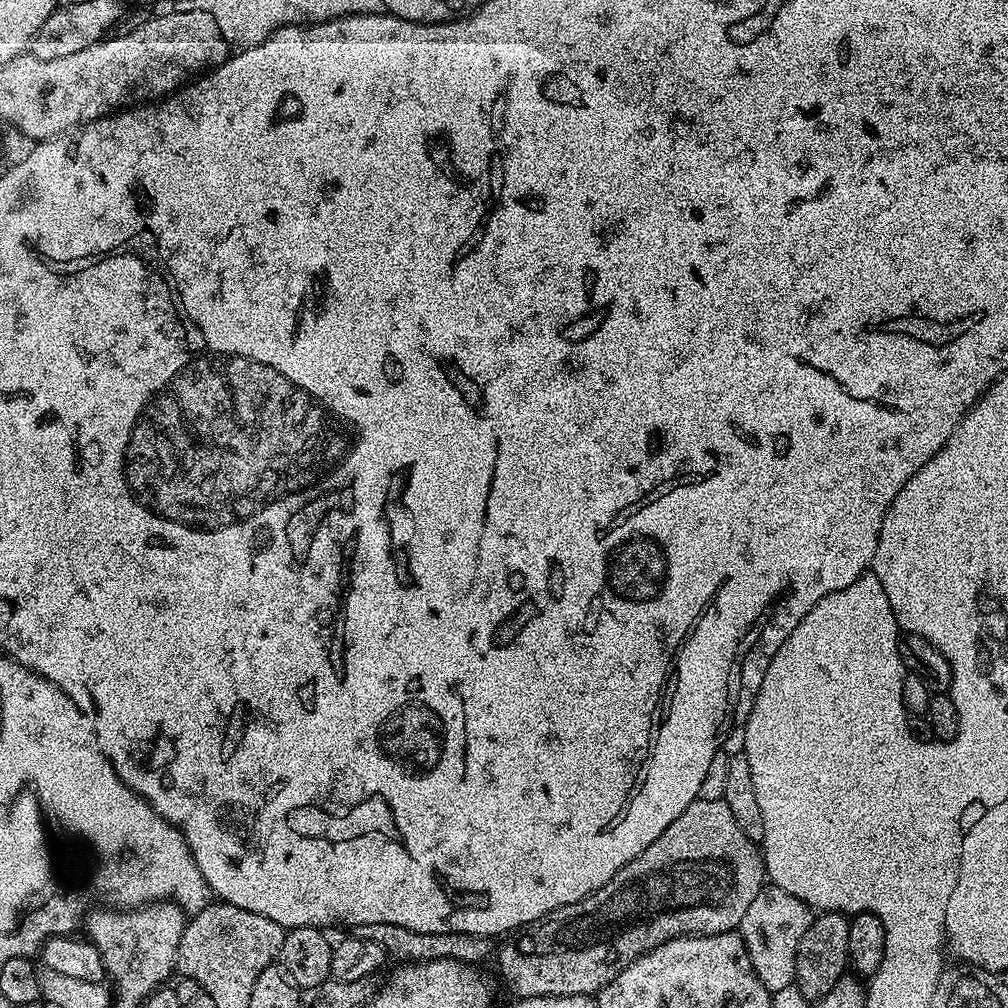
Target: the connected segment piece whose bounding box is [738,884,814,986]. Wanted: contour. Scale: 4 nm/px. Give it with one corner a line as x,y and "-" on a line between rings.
770,884
761,888
758,896
750,902
738,931
746,948
756,948
755,964
768,964
772,976
780,976
780,986
791,985
796,975
797,943
805,936
813,919
813,911
807,904

